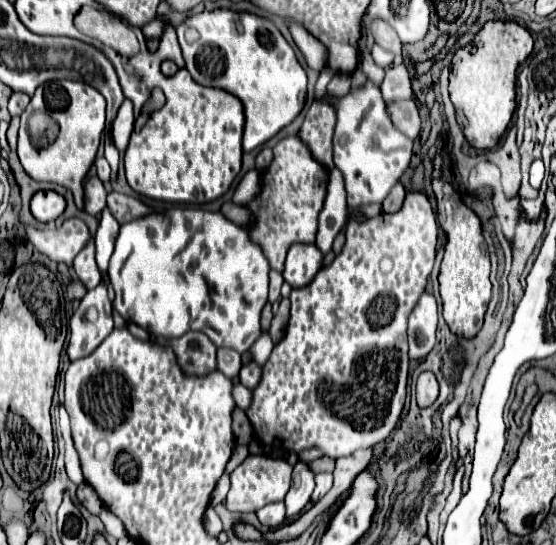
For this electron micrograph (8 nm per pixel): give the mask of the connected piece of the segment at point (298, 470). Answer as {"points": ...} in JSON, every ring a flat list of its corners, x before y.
{"points":[[299,461,293,469,293,483,289,493,285,495,285,507,287,507,287,517,295,517,299,515,305,505,311,501,311,493,313,493,313,473,309,471,307,463]]}

